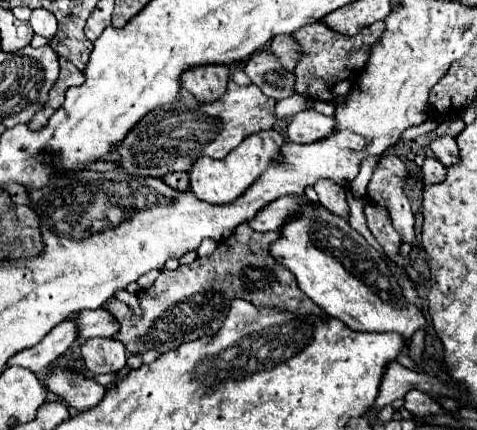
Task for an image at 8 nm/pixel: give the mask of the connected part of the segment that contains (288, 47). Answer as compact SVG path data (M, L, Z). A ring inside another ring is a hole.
M275 36L271 46L269 46L269 50L279 56L279 60L283 62L283 66L289 72L293 72L295 64L299 62L299 58L303 54L301 46L297 46L297 40L293 36Z

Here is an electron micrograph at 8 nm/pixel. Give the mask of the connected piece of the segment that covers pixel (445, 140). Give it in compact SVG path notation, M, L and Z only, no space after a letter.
M441 136L441 138L435 138L431 142L431 152L435 154L435 158L443 164L443 166L453 166L457 160L459 160L459 148L457 148L457 142L455 138L451 136Z

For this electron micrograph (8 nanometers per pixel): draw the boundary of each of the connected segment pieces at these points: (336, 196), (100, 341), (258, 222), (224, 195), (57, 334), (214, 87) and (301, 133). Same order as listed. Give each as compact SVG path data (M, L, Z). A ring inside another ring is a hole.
M319 180L315 184L315 192L319 196L319 204L329 208L329 212L337 216L349 216L349 206L345 200L345 188L331 182L331 180Z
M89 338L81 346L81 354L91 374L119 372L127 362L125 346L113 338Z
M295 196L277 198L275 202L261 208L257 212L257 216L253 220L249 220L249 226L255 228L257 232L281 230L281 224L285 224L285 220L289 220L289 216L293 216L293 212L297 212L297 206L301 208L301 198L295 198Z
M277 130L269 132L257 132L253 136L247 136L233 152L229 152L223 160L213 158L201 158L193 164L191 170L191 190L197 198L211 202L211 204L227 204L237 200L265 170L267 166L279 156L279 148L285 142L285 138Z
M69 316L61 324L57 324L53 332L49 332L37 346L15 354L7 362L7 366L21 366L37 374L45 370L55 358L59 358L77 340L77 336L79 336L79 328L75 316Z
M205 64L201 68L189 68L181 74L181 84L199 100L213 102L227 88L229 68L225 64Z
M303 110L295 116L285 118L287 122L287 138L297 144L309 144L325 138L335 128L335 120L323 116L315 110Z

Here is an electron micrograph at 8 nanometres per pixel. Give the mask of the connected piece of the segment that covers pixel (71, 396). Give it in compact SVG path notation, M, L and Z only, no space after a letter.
M55 366L47 376L45 376L45 386L61 396L69 408L75 412L83 412L99 404L105 396L105 386L97 384L95 378L75 372L65 366Z

